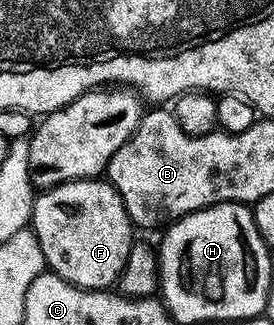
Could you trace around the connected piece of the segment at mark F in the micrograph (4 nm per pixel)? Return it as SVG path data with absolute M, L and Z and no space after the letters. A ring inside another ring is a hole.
M101 177L75 179L43 189L34 199L30 226L47 267L68 284L105 290L117 283L136 241L136 227L120 200L120 192Z

